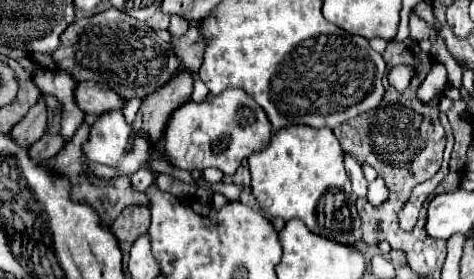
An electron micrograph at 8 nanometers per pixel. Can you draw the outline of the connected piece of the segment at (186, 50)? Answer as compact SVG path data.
M190 27L180 37L172 37L172 47L182 67L190 73L198 73L204 55L204 41L200 37L198 27Z

